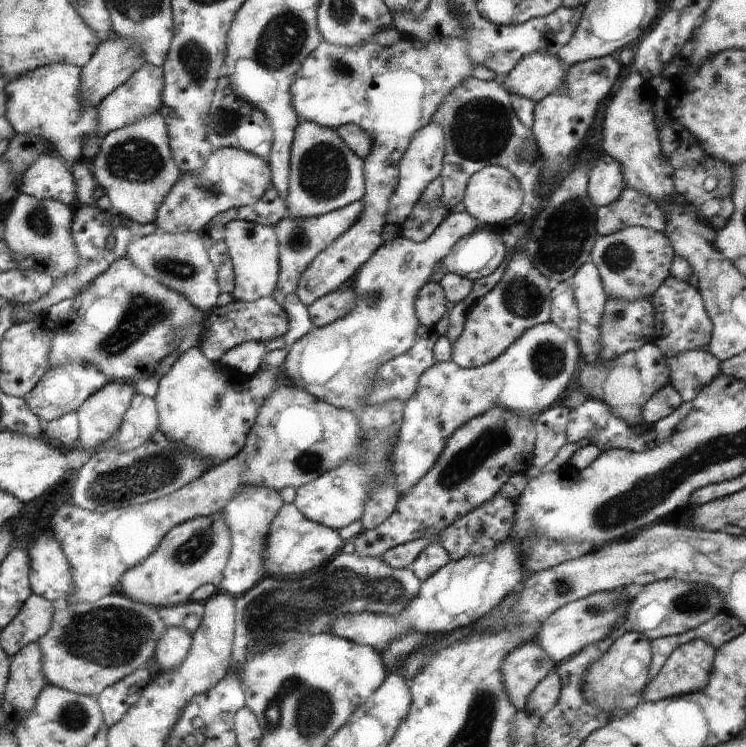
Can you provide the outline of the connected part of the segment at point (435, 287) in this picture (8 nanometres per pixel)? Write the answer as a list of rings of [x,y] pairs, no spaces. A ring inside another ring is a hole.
[[[427,282],[418,292],[415,308],[420,325],[439,326],[439,321],[448,312],[446,292],[439,282]]]

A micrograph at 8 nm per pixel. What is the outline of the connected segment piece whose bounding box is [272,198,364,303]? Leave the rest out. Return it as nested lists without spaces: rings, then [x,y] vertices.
[[[364,198],[352,202],[351,205],[344,206],[344,209],[332,211],[318,218],[297,218],[296,216],[287,215],[275,225],[279,240],[279,283],[272,296],[276,303],[282,302],[286,296],[295,293],[304,270],[336,238],[340,238],[340,235],[344,234],[346,230],[350,230],[350,226],[354,226],[358,222],[362,212],[364,212]]]

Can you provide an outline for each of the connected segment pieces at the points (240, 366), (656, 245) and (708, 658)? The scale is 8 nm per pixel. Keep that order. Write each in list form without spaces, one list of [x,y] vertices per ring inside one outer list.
[[[246,342],[230,350],[221,361],[241,376],[253,376],[263,365],[267,352],[264,343]]]
[[[642,226],[624,228],[621,232],[601,235],[592,250],[592,263],[599,268],[603,286],[611,298],[628,298],[628,300],[648,300],[670,277],[674,264],[674,248],[663,232]]]
[[[692,640],[687,644],[678,646],[668,660],[664,662],[662,670],[650,678],[646,689],[643,691],[643,701],[658,701],[664,698],[683,697],[684,694],[696,693],[696,690],[703,690],[704,686],[711,681],[711,670],[714,668],[715,655],[718,649],[710,642]]]

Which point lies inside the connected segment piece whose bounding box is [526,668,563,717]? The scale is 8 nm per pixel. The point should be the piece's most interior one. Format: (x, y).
(546, 696)

